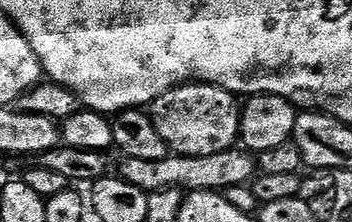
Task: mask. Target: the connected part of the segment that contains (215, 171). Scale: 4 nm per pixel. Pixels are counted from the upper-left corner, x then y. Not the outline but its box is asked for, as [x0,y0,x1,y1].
[115,147,259,194]

